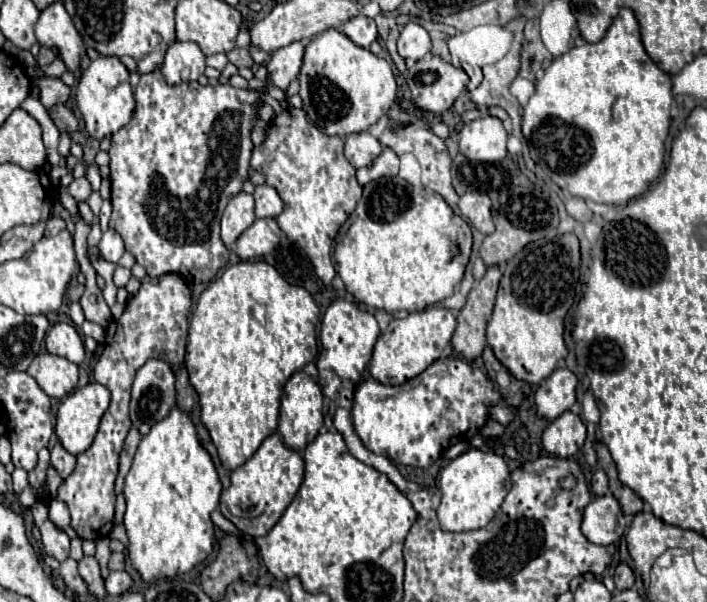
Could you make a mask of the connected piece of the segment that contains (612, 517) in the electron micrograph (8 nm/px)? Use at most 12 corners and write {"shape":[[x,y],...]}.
{"shape":[[613,494],[595,496],[581,530],[601,546],[621,538],[621,508]]}

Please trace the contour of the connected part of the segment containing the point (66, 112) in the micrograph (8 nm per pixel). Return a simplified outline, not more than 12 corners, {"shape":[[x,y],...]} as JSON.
{"shape":[[65,104],[51,110],[59,130],[69,130],[71,140],[83,144],[79,120]]}

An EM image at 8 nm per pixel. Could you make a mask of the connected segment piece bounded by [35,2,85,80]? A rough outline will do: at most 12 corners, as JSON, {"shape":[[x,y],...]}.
{"shape":[[61,2],[47,6],[35,38],[79,80],[85,50]]}

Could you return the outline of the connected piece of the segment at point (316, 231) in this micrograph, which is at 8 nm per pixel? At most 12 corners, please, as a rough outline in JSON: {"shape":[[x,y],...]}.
{"shape":[[273,118],[251,166],[323,284],[363,193],[339,136]]}

